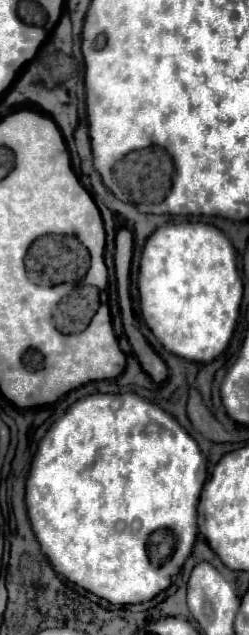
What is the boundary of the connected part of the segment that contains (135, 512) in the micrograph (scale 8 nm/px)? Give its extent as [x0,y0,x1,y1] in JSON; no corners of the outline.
[25,392,207,604]

